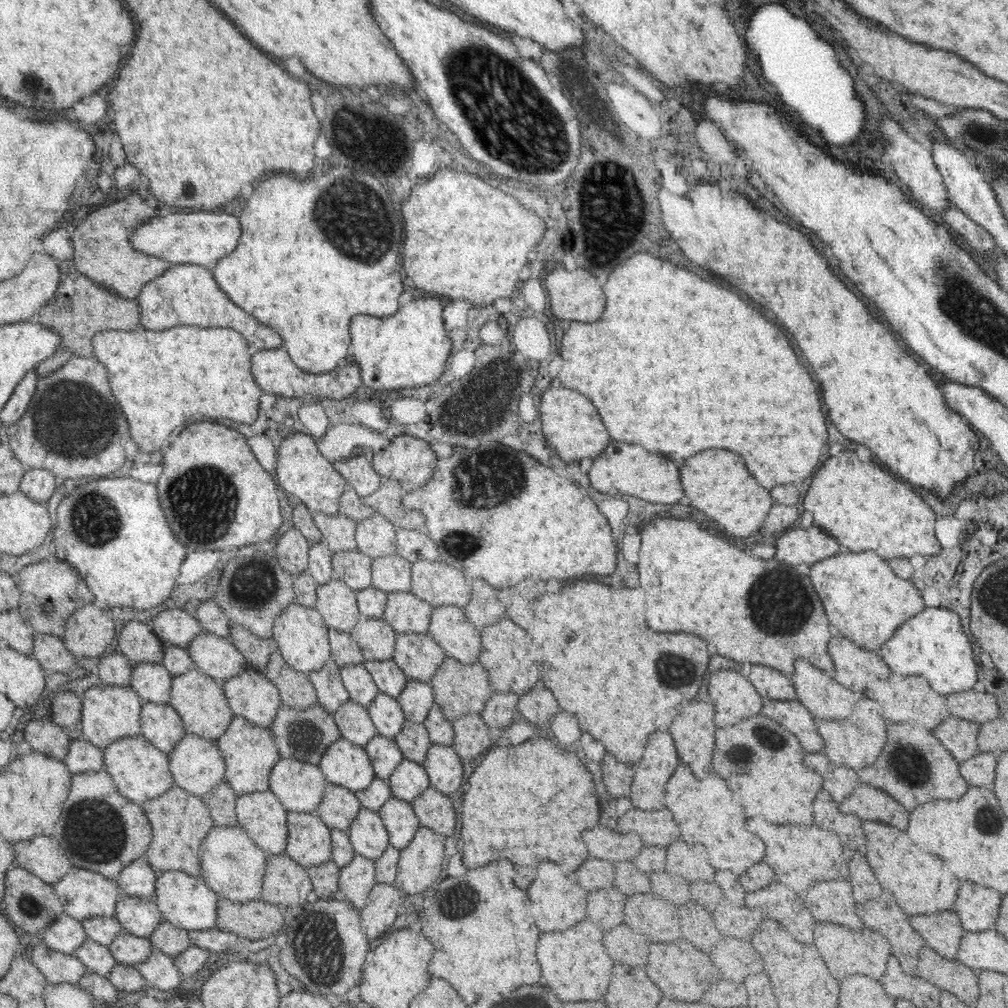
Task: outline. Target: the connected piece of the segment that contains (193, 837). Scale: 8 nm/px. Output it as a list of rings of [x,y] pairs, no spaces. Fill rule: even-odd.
[[[172,786],[164,794],[146,800],[141,806],[152,825],[152,842],[144,857],[150,866],[156,872],[181,870],[191,875],[200,875],[200,844],[206,838],[206,834],[216,826],[216,819],[208,812],[209,808],[201,796]]]

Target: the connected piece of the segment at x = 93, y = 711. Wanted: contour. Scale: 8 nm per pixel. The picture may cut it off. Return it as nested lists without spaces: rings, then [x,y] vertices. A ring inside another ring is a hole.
[[[105,684],[90,689],[82,698],[82,737],[98,748],[104,749],[122,737],[134,737],[141,735],[140,710],[142,710],[142,700],[138,693],[128,686],[116,684]]]

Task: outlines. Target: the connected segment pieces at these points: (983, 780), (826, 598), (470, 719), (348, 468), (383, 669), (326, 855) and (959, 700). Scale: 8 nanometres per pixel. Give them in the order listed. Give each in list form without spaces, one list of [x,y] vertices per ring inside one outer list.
[[[977,753],[959,764],[960,774],[970,786],[992,787],[996,778],[997,757],[992,753]]]
[[[874,551],[838,553],[810,565],[810,581],[822,600],[826,617],[835,632],[842,632],[860,648],[878,650],[896,628],[926,607],[912,581],[899,577]]]
[[[464,716],[460,720],[451,722],[454,724],[454,733],[456,734],[452,747],[456,754],[461,758],[476,758],[480,754],[484,754],[490,746],[490,742],[486,744],[486,724],[482,722],[482,718],[476,716]]]
[[[356,457],[348,462],[335,462],[335,470],[343,474],[347,484],[350,484],[361,497],[370,496],[378,490],[382,482],[381,476],[374,471],[372,462],[366,458]]]
[[[364,660],[364,667],[372,675],[380,693],[397,699],[402,694],[402,690],[406,688],[406,682],[408,682],[406,673],[400,669],[394,660]]]
[[[287,811],[288,838],[284,852],[305,868],[332,861],[332,837],[324,821],[315,813]]]
[[[976,690],[953,693],[948,698],[948,710],[951,716],[974,721],[975,723],[987,723],[997,718],[999,707],[996,696],[989,692],[978,692]]]

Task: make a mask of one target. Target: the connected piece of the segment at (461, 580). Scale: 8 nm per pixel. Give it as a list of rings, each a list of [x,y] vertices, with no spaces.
[[[441,558],[435,561],[415,561],[411,575],[411,593],[429,602],[434,608],[443,605],[464,607],[470,602],[471,581],[458,568]]]

